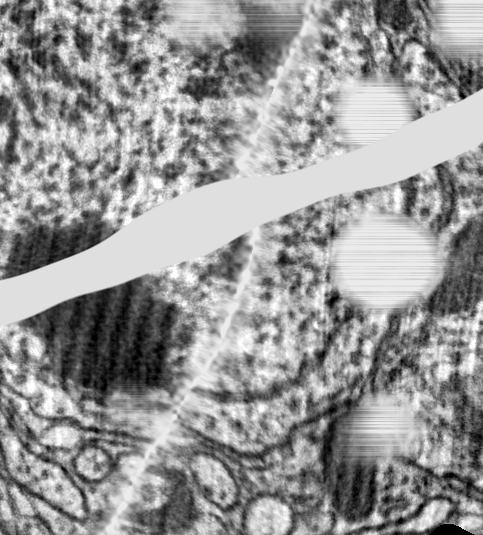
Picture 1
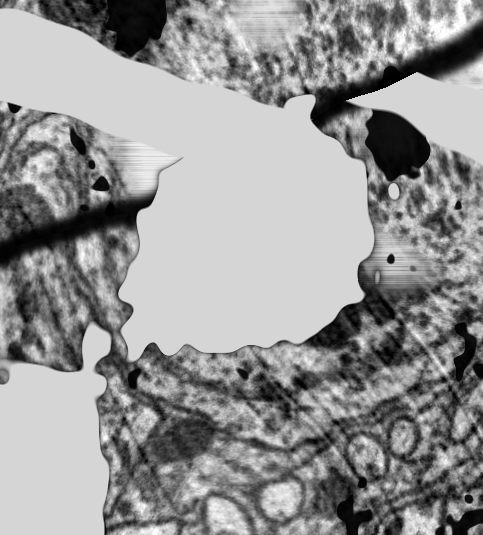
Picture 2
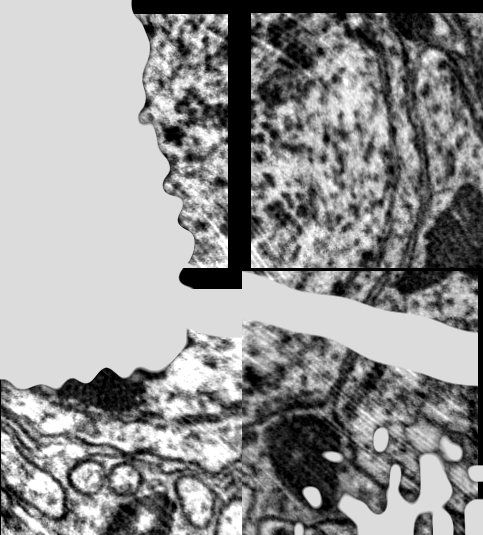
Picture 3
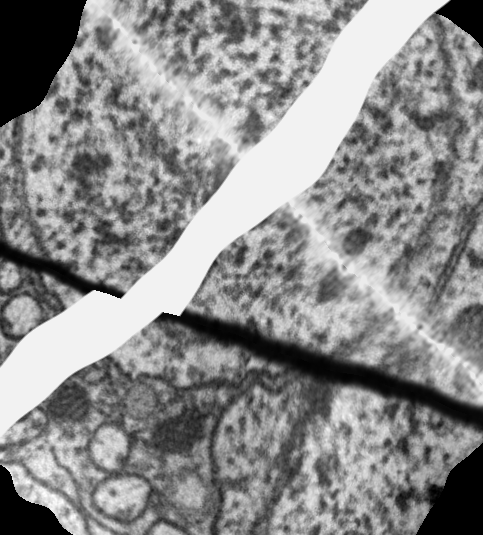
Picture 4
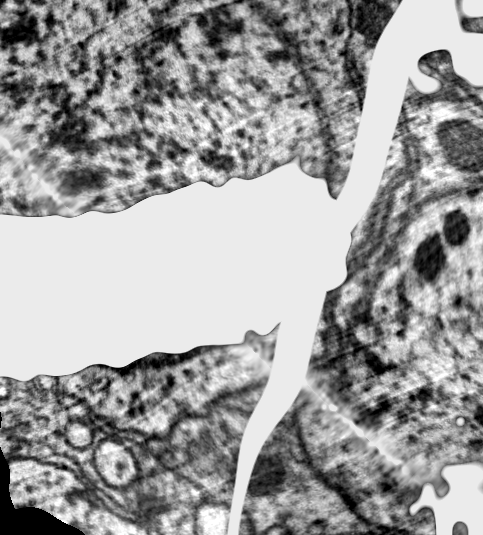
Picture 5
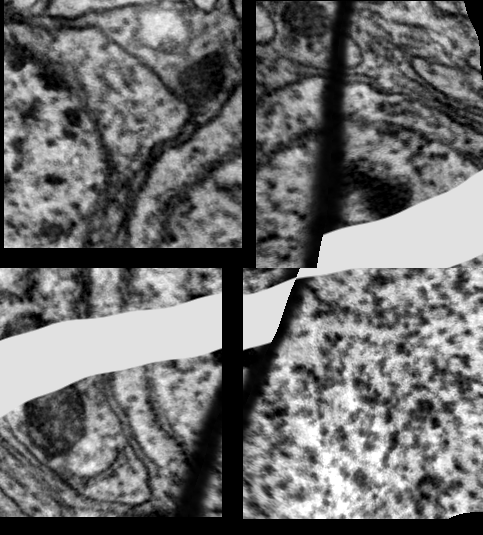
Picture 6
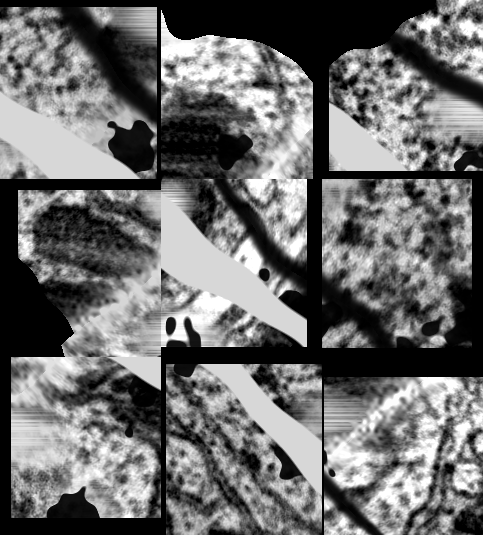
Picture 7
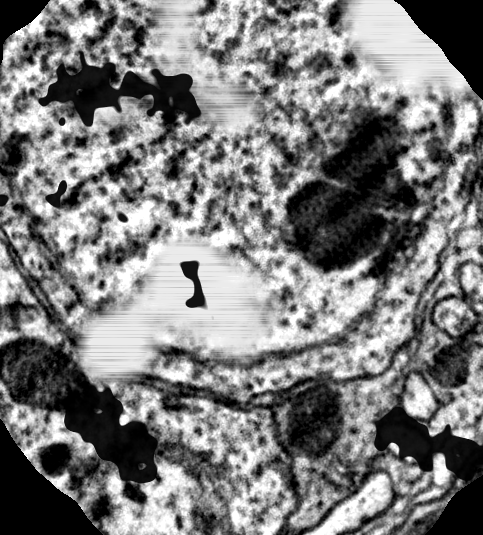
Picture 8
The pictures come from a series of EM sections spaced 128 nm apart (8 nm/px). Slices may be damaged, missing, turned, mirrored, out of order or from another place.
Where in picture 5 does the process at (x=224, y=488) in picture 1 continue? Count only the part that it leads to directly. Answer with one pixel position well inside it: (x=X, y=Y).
(x=218, y=526)

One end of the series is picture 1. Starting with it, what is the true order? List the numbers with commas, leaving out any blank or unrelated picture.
1, 3, 7, 8, 2, 6, 4, 5

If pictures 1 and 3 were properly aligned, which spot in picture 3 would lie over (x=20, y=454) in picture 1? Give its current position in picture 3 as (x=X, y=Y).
(x=18, y=467)

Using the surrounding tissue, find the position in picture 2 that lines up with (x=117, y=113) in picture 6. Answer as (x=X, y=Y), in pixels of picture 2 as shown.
(x=115, y=432)

